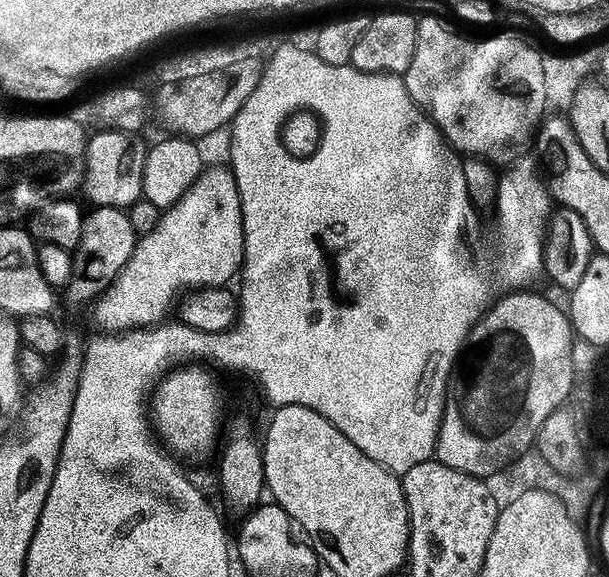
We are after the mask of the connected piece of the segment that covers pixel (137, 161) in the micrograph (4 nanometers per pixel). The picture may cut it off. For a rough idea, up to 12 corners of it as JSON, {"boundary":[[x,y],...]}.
{"boundary":[[99,129],[87,141],[82,194],[92,208],[144,198],[148,144]]}

